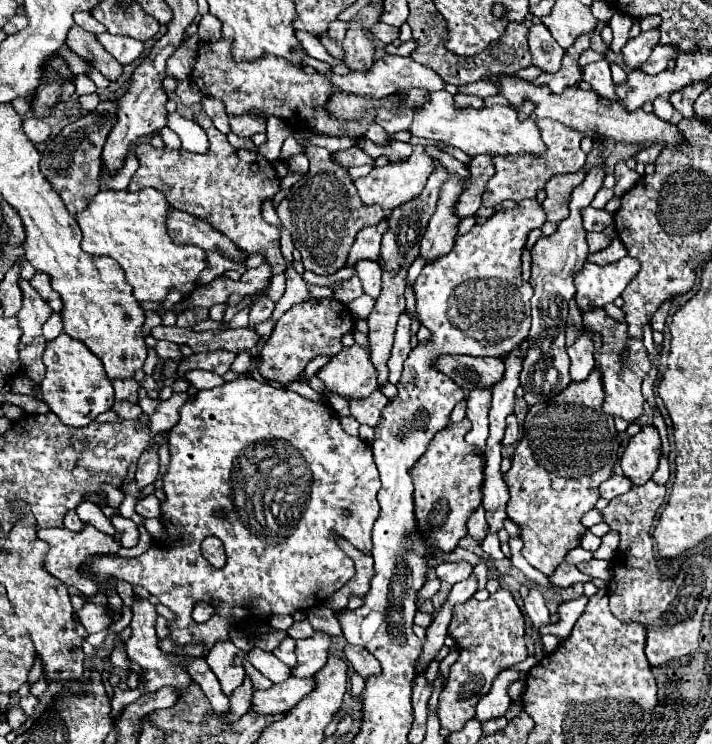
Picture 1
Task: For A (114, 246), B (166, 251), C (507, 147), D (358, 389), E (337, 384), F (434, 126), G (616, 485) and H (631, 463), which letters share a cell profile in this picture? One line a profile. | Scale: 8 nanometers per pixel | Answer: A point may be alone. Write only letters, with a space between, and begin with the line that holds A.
A B
C F
D E
G
H

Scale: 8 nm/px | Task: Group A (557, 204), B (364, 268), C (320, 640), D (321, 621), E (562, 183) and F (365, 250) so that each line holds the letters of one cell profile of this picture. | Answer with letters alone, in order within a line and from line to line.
A E
B
C
D
F

